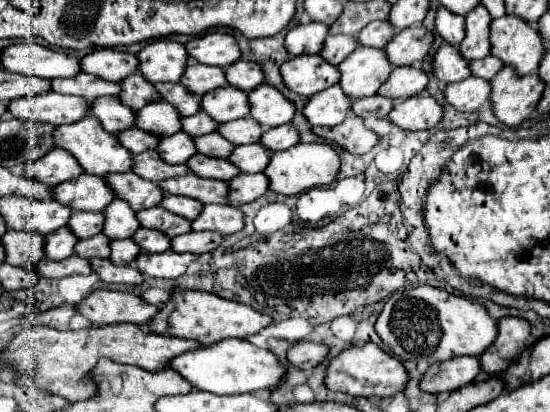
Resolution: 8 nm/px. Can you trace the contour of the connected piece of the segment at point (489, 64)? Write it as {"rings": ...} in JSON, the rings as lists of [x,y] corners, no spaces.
{"rings":[[[487,56],[483,60],[473,60],[469,62],[469,68],[471,68],[471,74],[473,76],[481,76],[485,80],[491,80],[491,76],[495,76],[499,70],[501,70],[501,60],[499,58],[493,58],[493,56]]]}

